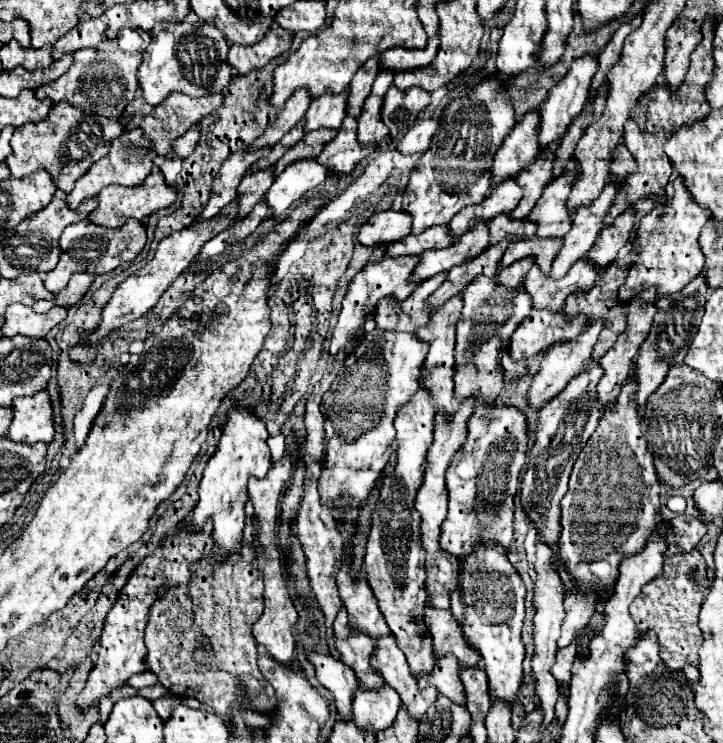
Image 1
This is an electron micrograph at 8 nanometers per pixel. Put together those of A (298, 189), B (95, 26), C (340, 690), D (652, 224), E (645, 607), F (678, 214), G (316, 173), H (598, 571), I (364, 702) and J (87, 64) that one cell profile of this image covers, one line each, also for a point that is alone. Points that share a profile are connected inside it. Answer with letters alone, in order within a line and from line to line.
A G
B
C
D F
E
H
I
J

